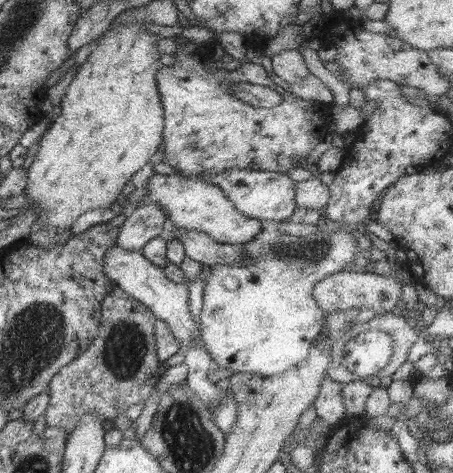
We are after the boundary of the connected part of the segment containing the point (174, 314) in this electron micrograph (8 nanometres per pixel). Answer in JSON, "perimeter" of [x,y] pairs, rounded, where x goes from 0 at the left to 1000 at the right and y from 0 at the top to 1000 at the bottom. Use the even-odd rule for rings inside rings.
{"perimeter":[[[254,514],[232,533],[230,575],[254,605],[305,632],[347,674],[362,677],[404,742],[435,725],[448,729],[442,683],[417,660],[413,603],[375,596],[358,567],[338,560],[309,529],[283,529]]]}

